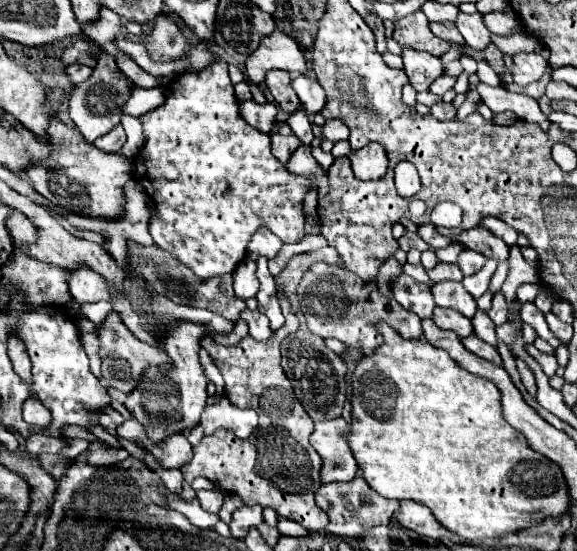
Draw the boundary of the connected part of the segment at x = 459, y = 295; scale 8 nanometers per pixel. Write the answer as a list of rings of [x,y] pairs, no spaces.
[[[440,281],[432,285],[432,295],[438,307],[452,307],[466,315],[468,319],[474,317],[476,313],[476,301],[472,295],[456,281]]]

